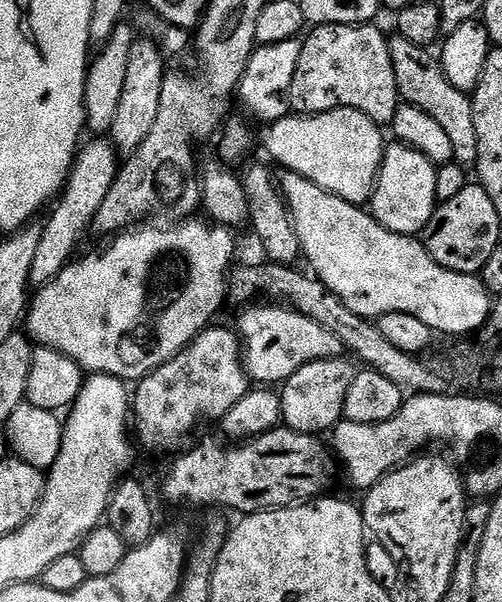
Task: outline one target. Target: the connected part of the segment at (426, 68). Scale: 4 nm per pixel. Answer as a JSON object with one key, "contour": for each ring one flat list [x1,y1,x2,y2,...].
{"contour":[[398,34,392,35,390,42,400,101,417,106,417,110,425,110,429,118,435,119,445,129,445,134,449,134,449,143,453,145,454,163,462,166,475,165,479,139,473,126,472,97,454,88,449,78,445,78,442,59,436,53,434,56,434,51,413,46,413,42]]}

